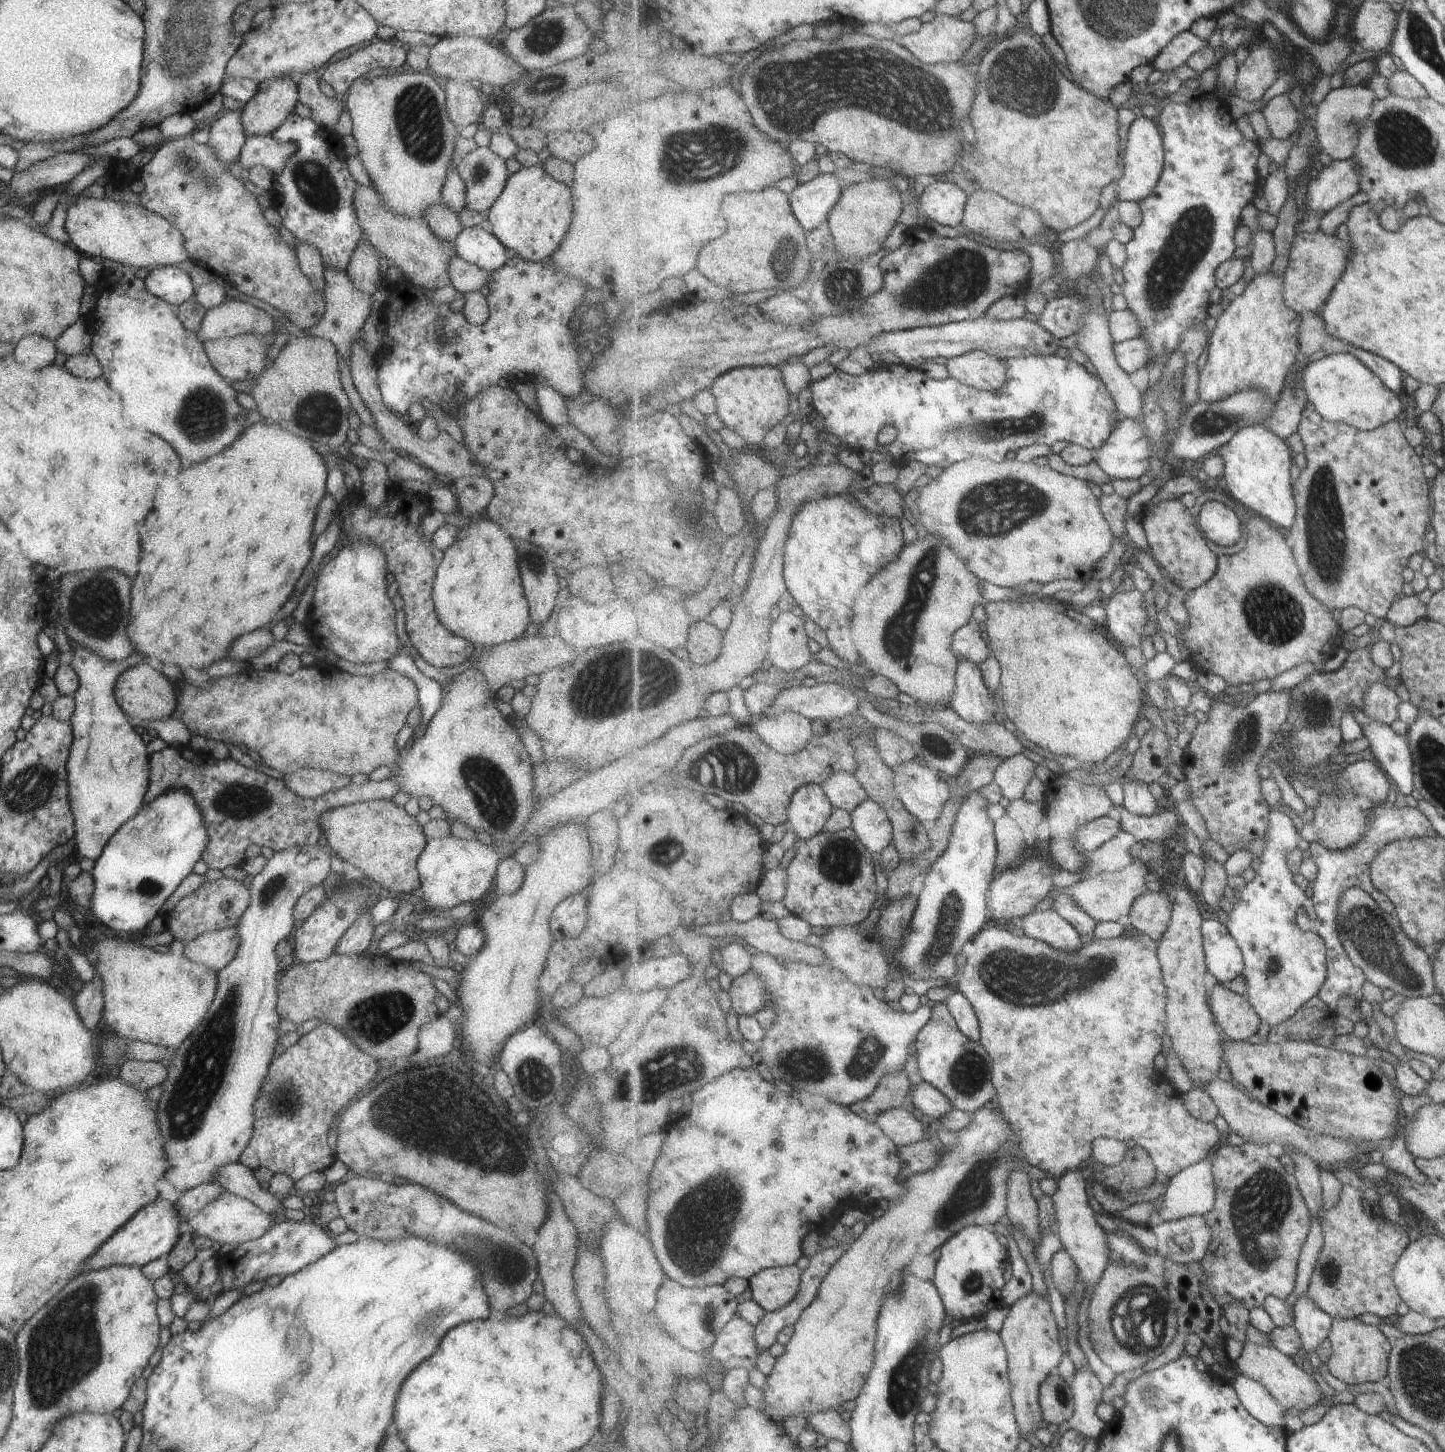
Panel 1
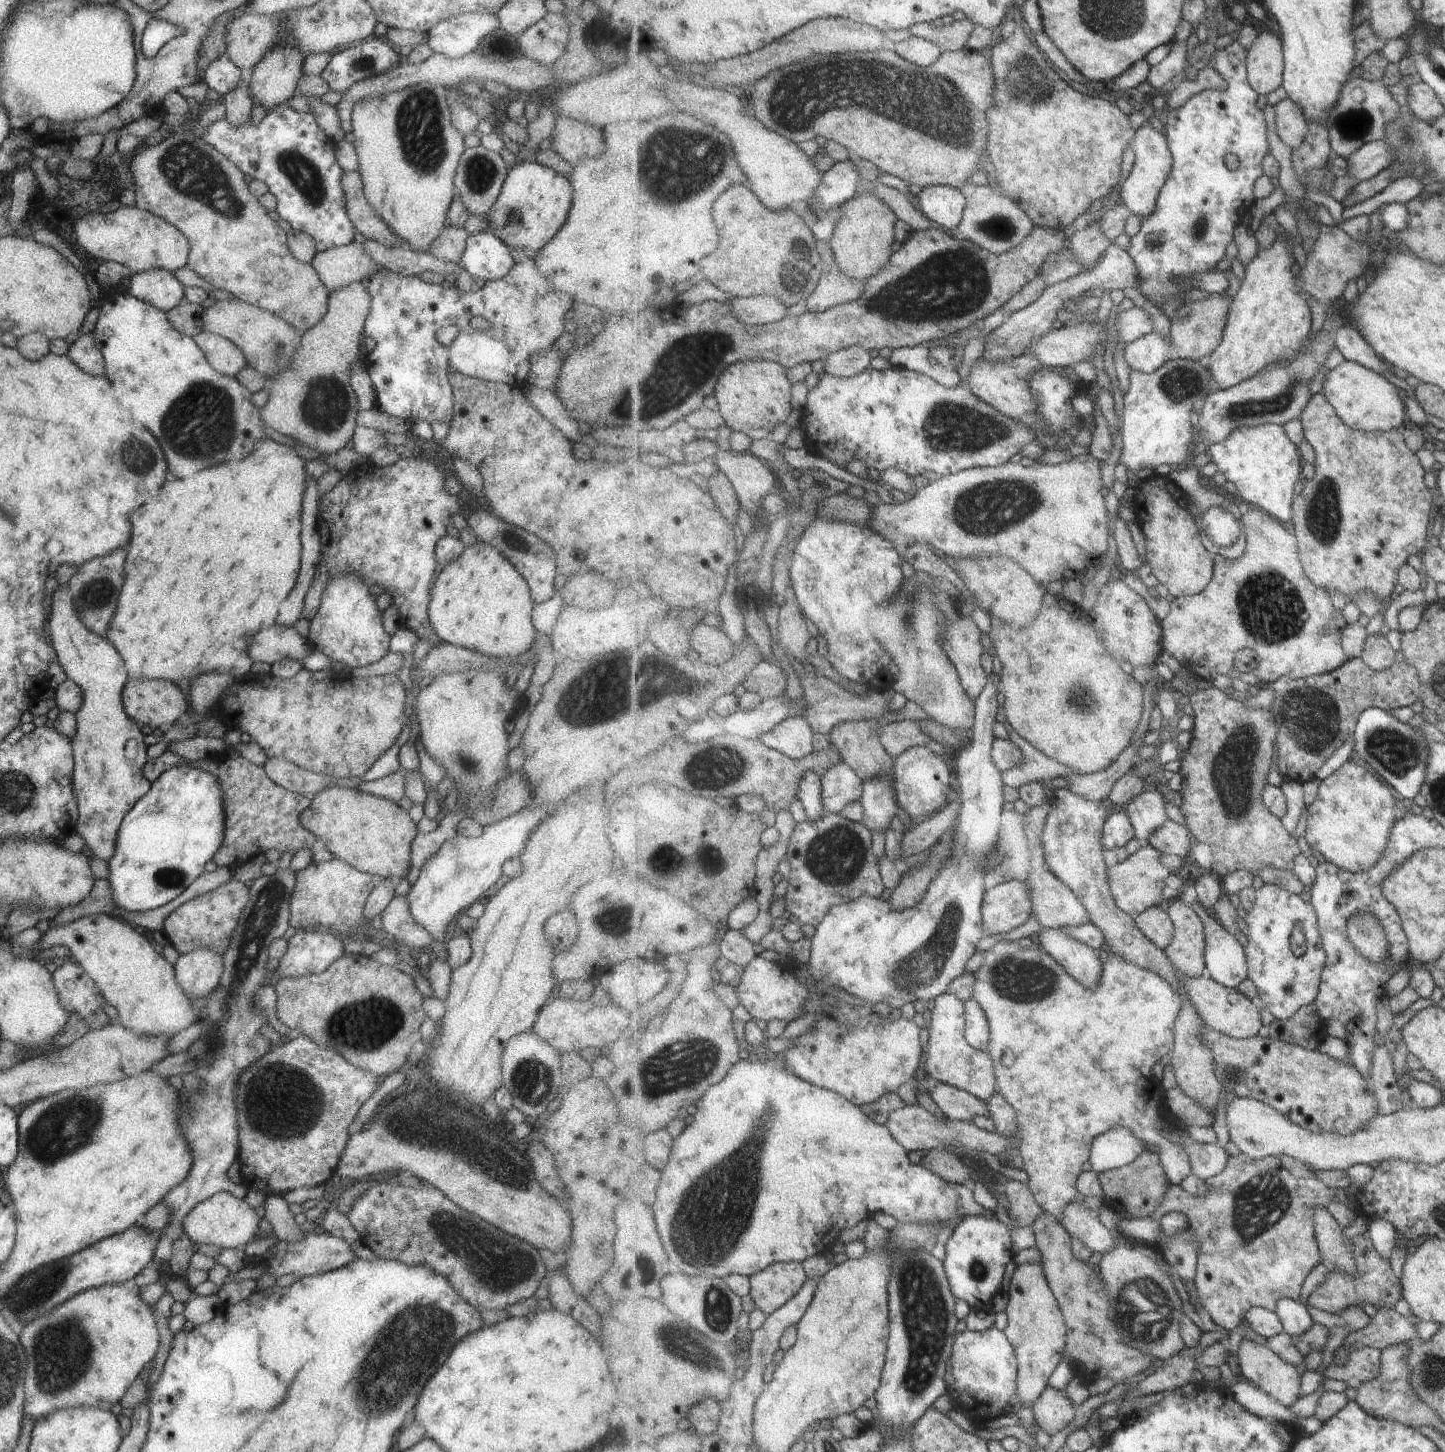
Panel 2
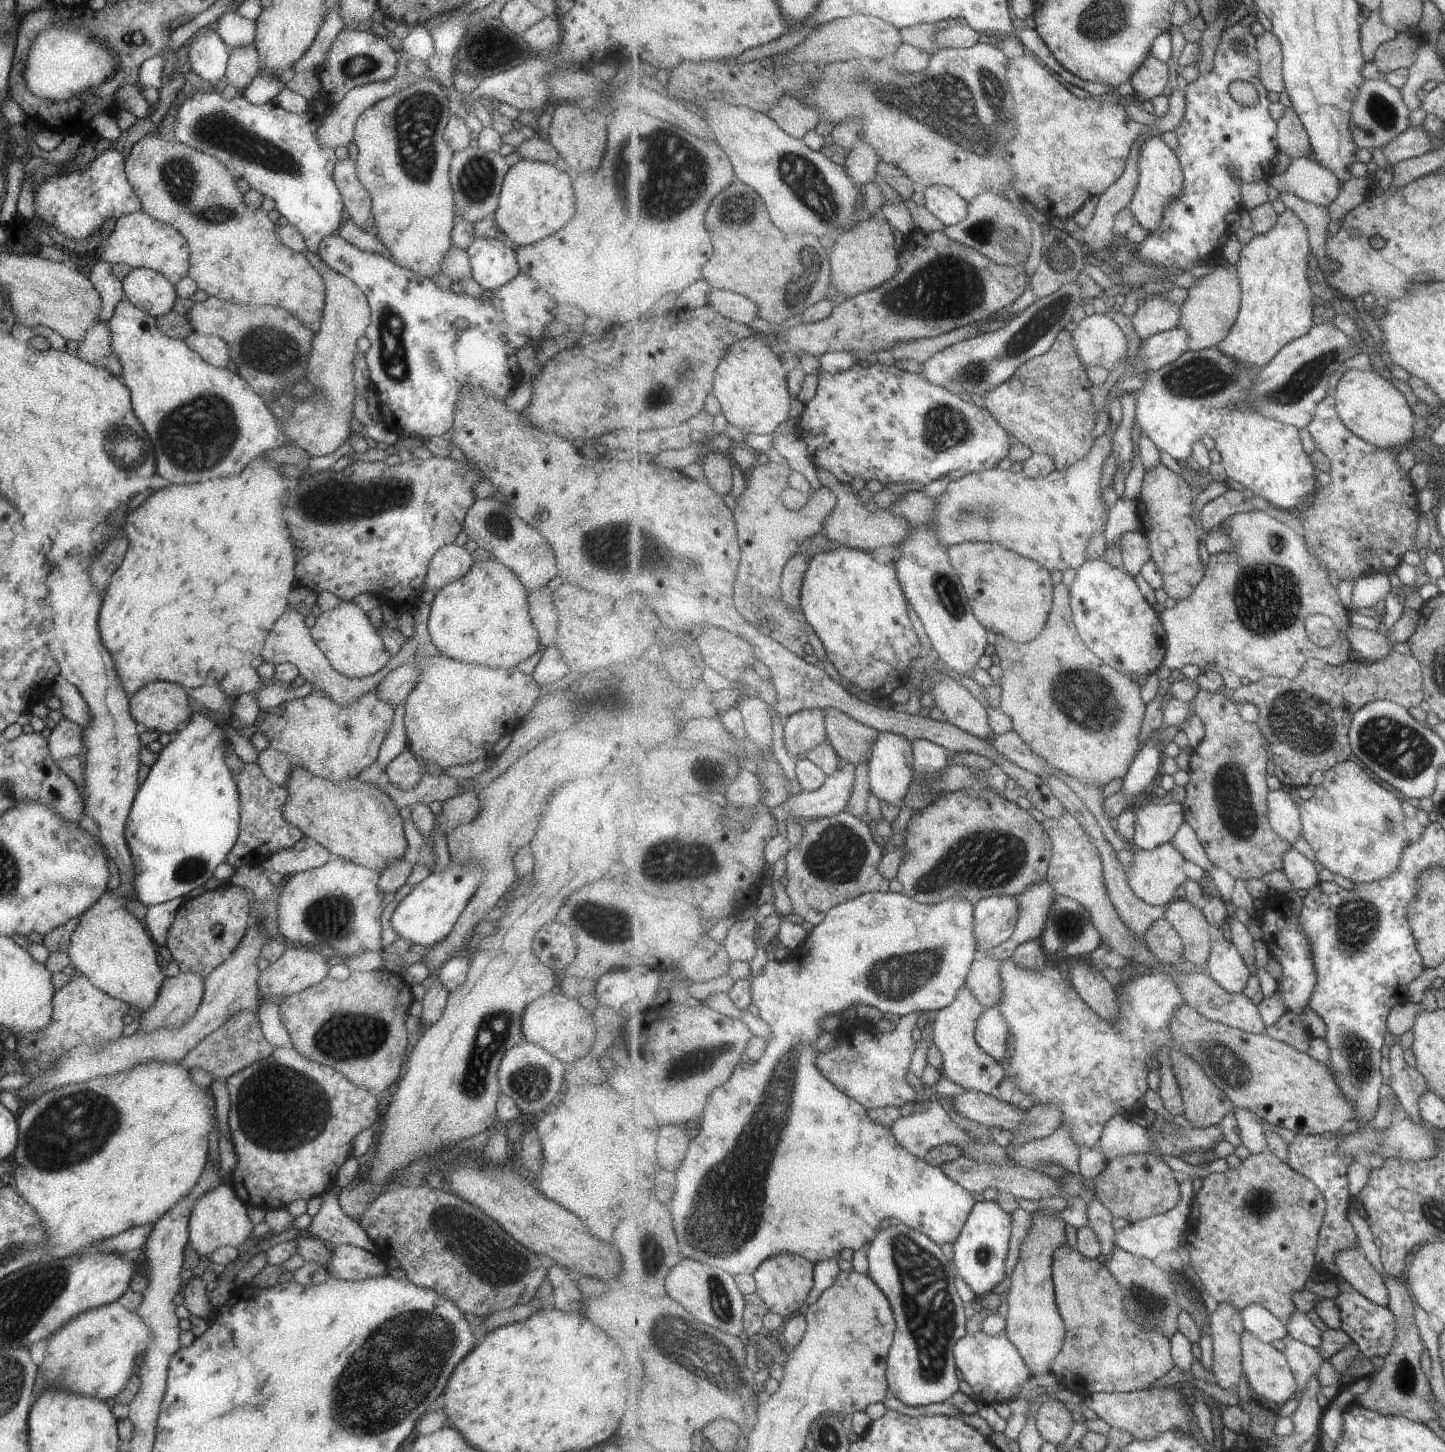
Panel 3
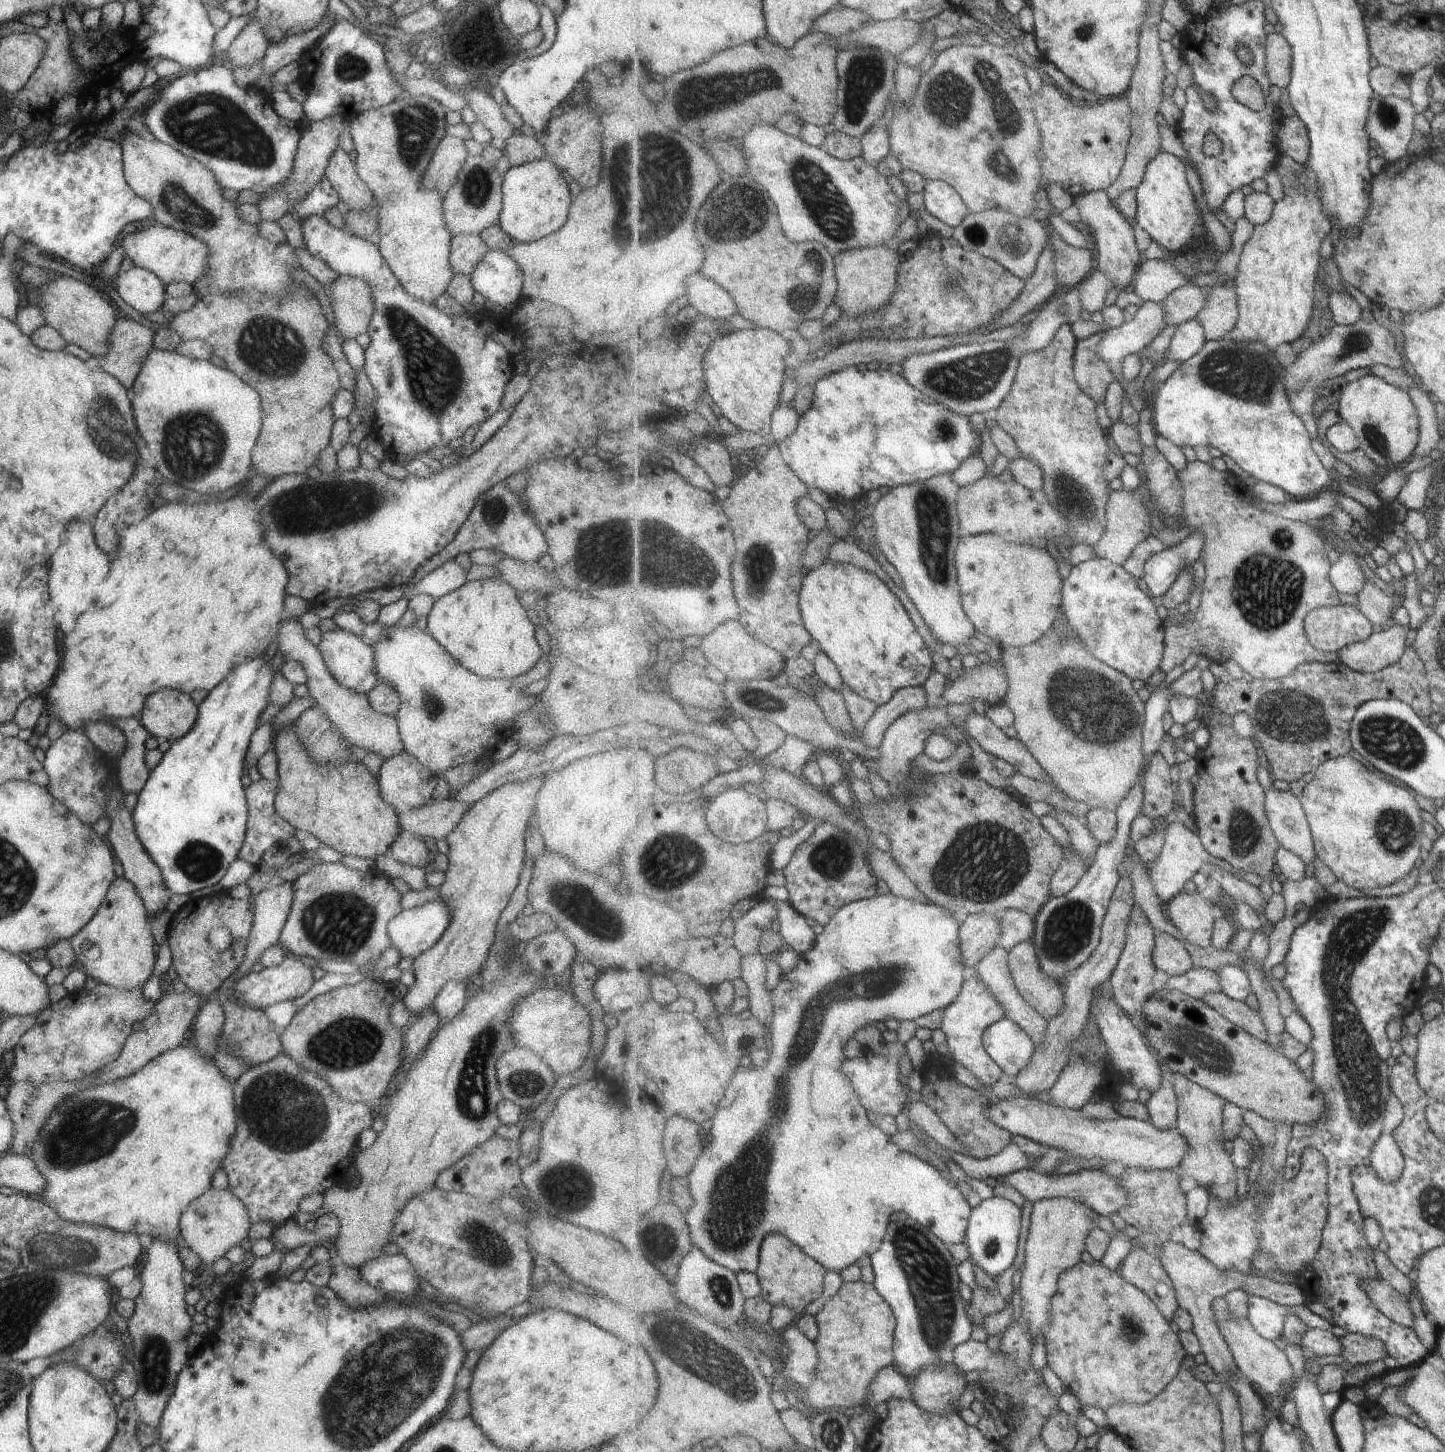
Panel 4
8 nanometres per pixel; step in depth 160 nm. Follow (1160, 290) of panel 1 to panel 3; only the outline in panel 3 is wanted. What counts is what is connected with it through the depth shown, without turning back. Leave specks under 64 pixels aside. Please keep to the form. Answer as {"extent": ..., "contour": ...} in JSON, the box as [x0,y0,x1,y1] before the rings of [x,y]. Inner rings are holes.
{"extent":[1135,21,1280,271],"contour":[[[1238,21],[1236,24],[1225,27],[1222,32],[1222,41],[1217,49],[1214,65],[1212,68],[1212,72],[1206,74],[1205,76],[1199,76],[1198,79],[1194,83],[1189,83],[1185,87],[1186,91],[1186,115],[1183,119],[1183,122],[1176,128],[1176,136],[1178,138],[1178,148],[1176,153],[1180,158],[1180,163],[1182,164],[1182,170],[1184,172],[1184,192],[1180,194],[1179,197],[1175,198],[1171,204],[1166,207],[1166,213],[1164,214],[1164,222],[1162,223],[1162,228],[1157,233],[1147,234],[1147,238],[1143,240],[1143,242],[1136,244],[1135,249],[1137,253],[1148,263],[1154,265],[1161,265],[1163,267],[1184,267],[1185,271],[1189,271],[1193,266],[1197,266],[1197,260],[1199,258],[1203,258],[1204,256],[1217,256],[1219,253],[1219,238],[1223,236],[1223,234],[1227,234],[1229,232],[1228,228],[1228,214],[1231,214],[1235,211],[1241,211],[1243,209],[1242,202],[1242,184],[1245,183],[1260,183],[1263,180],[1268,180],[1272,175],[1275,175],[1275,168],[1273,167],[1273,158],[1277,156],[1277,152],[1280,151],[1280,147],[1278,146],[1278,122],[1273,120],[1273,116],[1271,116],[1271,112],[1269,112],[1269,106],[1271,106],[1271,100],[1267,98],[1269,96],[1269,89],[1264,85],[1262,78],[1260,77],[1260,50],[1257,48],[1258,37],[1251,32],[1250,25],[1241,24]],[[1233,38],[1241,38],[1244,40],[1246,45],[1246,55],[1242,56],[1239,54],[1235,54],[1235,50],[1233,50]],[[1235,81],[1249,81],[1252,82],[1260,92],[1260,101],[1256,107],[1248,107],[1239,104],[1229,92],[1229,87],[1232,82]]]}

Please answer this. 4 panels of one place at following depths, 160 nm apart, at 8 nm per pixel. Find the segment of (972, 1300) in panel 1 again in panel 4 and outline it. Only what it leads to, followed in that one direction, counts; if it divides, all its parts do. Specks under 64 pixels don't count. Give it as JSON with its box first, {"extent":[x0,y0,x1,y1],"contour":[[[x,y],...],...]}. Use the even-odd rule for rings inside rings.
{"extent":[965,1196,1025,1279],"contour":[[[992,1196],[973,1208],[965,1242],[973,1265],[992,1279],[1011,1269],[1017,1258],[1019,1241],[1025,1236],[1023,1224],[1022,1208],[1001,1196]]]}

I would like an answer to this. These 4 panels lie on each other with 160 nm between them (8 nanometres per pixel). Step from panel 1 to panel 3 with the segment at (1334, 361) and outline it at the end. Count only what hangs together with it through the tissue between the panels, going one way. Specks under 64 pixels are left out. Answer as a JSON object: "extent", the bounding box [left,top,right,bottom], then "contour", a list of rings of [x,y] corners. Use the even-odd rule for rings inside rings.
{"extent":[1332,369,1416,449],"contour":[[[1348,369],[1332,392],[1336,398],[1336,412],[1343,424],[1365,442],[1378,449],[1401,449],[1413,446],[1416,416],[1403,393],[1384,376],[1368,370]]]}

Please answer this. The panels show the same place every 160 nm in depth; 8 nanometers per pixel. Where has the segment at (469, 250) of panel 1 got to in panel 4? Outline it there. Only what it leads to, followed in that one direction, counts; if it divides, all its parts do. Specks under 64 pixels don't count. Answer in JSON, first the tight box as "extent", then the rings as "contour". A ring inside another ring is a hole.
{"extent":[470,250,521,309],"contour":[[[487,250],[470,274],[470,281],[475,292],[506,309],[521,298],[521,269],[503,251]]]}

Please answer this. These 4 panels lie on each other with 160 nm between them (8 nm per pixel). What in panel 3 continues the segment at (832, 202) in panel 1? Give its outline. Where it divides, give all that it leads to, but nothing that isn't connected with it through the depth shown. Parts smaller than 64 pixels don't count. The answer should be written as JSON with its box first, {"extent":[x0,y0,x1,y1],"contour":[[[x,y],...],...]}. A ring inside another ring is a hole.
{"extent":[845,140,881,186],"contour":[[[861,140],[850,150],[845,168],[861,186],[865,186],[877,178],[877,166],[881,160],[877,151],[867,141]]]}

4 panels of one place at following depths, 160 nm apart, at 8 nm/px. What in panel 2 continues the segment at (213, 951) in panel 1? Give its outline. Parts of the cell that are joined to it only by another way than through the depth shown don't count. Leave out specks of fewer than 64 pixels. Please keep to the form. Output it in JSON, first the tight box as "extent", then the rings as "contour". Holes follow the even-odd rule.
{"extent":[174,948,223,1000],"contour":[[[197,948],[179,955],[174,969],[174,982],[191,1000],[207,997],[217,986],[223,971],[222,956]]]}

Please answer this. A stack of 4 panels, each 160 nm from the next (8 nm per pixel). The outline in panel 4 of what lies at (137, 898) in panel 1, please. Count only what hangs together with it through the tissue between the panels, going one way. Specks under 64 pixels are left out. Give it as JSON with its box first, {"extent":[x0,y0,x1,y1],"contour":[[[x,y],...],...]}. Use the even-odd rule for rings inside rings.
{"extent":[130,654,274,896],"contour":[[[264,654],[254,657],[249,657],[247,660],[241,660],[237,662],[231,672],[218,682],[211,690],[208,690],[206,696],[198,705],[198,713],[193,726],[184,734],[179,740],[176,740],[171,744],[169,749],[162,754],[162,758],[149,772],[147,780],[144,782],[143,788],[137,793],[136,803],[130,813],[132,823],[134,824],[134,831],[141,843],[143,849],[147,851],[147,854],[152,858],[152,861],[159,867],[162,874],[162,881],[169,891],[170,896],[172,894],[187,894],[189,895],[194,890],[201,890],[205,886],[211,886],[216,882],[219,882],[225,874],[226,868],[229,863],[236,858],[239,847],[242,845],[245,829],[246,818],[248,808],[246,805],[246,798],[244,795],[244,789],[241,785],[241,775],[245,773],[244,756],[249,744],[249,736],[253,734],[253,731],[258,727],[257,720],[259,714],[268,703],[268,690],[269,684],[273,682],[274,672],[272,666],[263,659]]]}

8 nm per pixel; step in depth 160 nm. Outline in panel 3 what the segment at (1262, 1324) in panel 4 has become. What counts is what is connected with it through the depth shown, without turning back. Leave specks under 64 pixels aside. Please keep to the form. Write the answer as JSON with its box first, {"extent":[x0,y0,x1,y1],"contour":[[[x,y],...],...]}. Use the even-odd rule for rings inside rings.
{"extent":[1241,1304,1288,1343],"contour":[[[1250,1304],[1241,1312],[1245,1328],[1266,1343],[1284,1340],[1288,1335],[1288,1328],[1284,1322],[1262,1304]]]}

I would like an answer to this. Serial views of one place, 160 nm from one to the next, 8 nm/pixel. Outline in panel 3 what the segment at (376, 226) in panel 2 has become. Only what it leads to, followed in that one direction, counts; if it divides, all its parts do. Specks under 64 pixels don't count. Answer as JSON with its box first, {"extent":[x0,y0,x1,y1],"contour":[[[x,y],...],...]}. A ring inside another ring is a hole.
{"extent":[332,159,374,230],"contour":[[[337,159],[332,170],[332,179],[342,196],[345,214],[361,230],[371,228],[374,218],[370,211],[370,194],[359,182],[356,175],[354,161],[351,159]]]}

